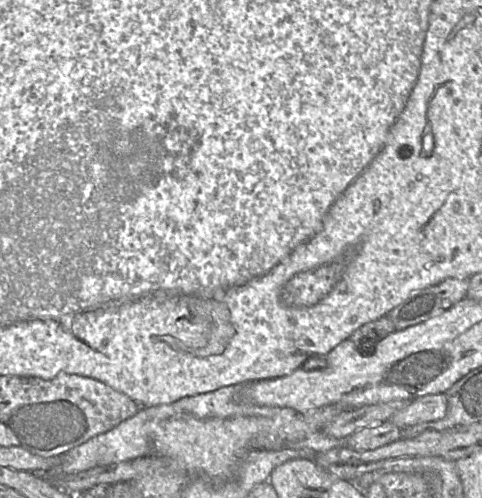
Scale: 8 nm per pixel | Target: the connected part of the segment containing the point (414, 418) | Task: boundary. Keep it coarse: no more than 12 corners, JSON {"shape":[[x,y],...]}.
{"shape":[[445,393],[412,400],[389,421],[401,429],[446,416]]}

